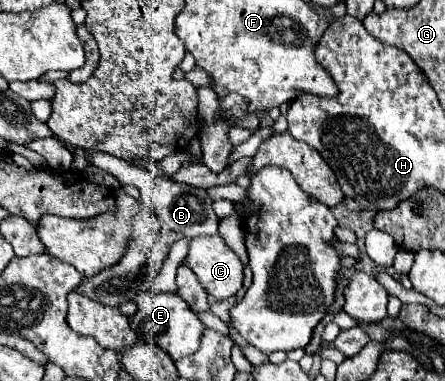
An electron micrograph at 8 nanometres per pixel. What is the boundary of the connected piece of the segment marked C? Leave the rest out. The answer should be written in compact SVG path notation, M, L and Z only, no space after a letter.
M222 235L194 237L186 265L192 269L208 295L228 299L242 287L242 261L232 247L226 245Z

